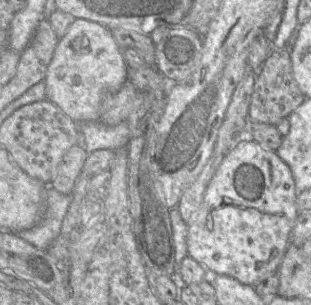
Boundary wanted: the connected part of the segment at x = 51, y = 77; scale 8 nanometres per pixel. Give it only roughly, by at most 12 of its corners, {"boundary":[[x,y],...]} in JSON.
{"boundary":[[76,18],[44,79],[78,124],[128,80],[111,31]]}

